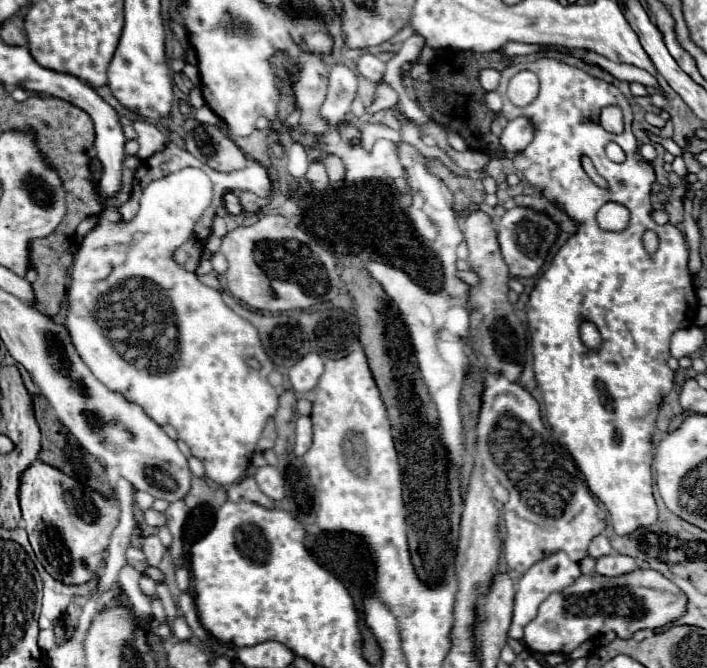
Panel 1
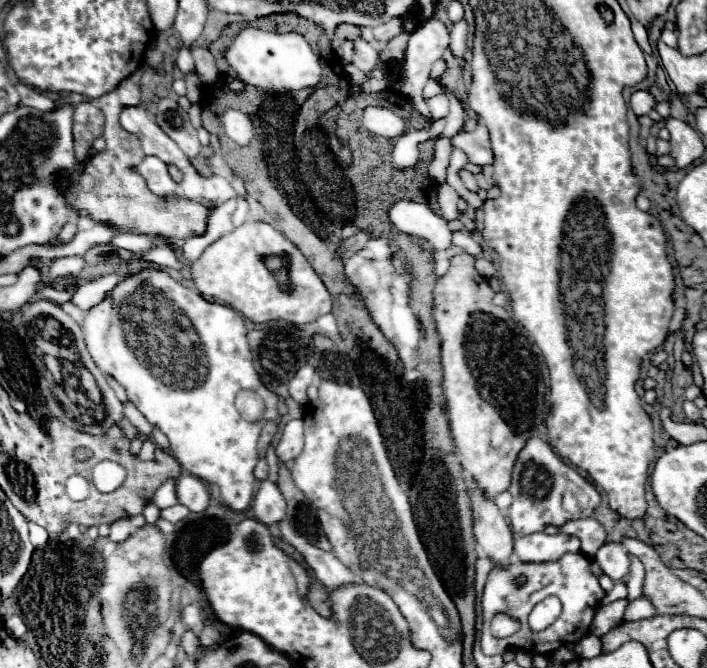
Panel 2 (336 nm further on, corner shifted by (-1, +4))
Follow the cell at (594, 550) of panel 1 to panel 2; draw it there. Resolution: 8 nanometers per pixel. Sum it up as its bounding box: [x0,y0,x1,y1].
[558,517,606,559]

